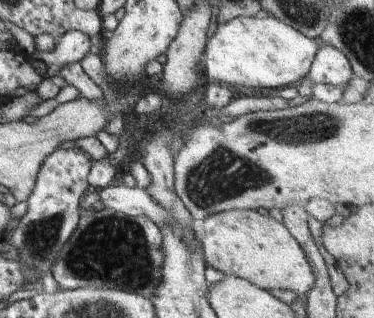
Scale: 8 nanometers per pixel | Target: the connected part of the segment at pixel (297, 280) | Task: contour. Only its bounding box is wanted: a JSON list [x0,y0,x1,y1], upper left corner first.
[197,209,315,296]

